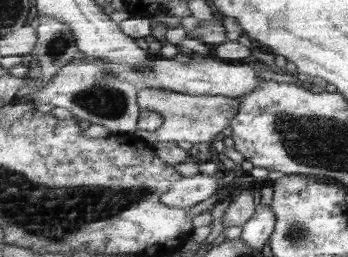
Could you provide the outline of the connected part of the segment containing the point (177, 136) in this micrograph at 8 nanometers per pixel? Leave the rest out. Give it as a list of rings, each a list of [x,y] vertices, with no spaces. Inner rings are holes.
[[[143,88],[139,89],[139,97],[137,97],[140,108],[147,108],[147,110],[153,110],[163,116],[163,124],[156,132],[147,132],[142,137],[153,144],[155,140],[161,142],[192,142],[193,144],[209,143],[213,140],[219,140],[221,138],[221,132],[225,128],[229,128],[235,114],[239,111],[239,100],[233,97],[226,96],[193,96],[183,94],[180,92],[173,92],[163,89]]]

